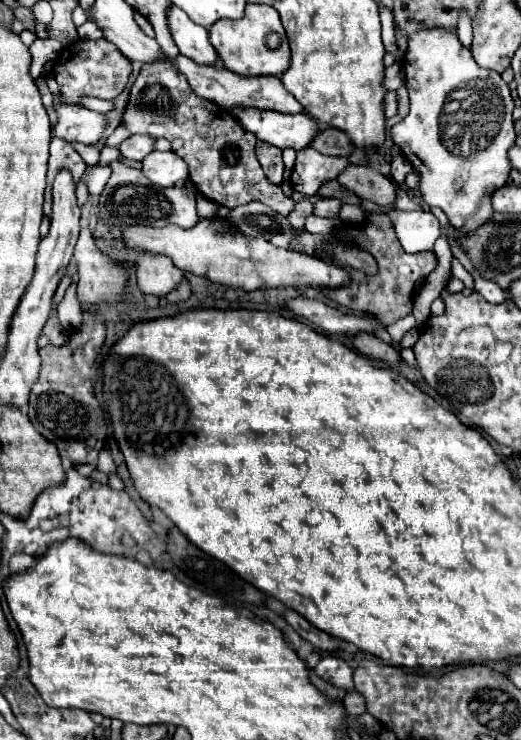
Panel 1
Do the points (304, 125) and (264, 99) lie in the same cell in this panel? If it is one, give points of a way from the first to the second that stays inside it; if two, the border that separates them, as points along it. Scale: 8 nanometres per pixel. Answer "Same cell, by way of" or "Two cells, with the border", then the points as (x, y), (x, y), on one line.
Two cells, with the border (232, 112), (249, 111), (250, 108), (260, 109), (261, 111), (267, 110), (270, 112), (279, 112), (284, 114), (299, 114), (304, 112)

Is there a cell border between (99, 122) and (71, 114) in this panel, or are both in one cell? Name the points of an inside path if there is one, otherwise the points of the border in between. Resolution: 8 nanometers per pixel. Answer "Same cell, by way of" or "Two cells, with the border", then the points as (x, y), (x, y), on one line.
Same cell, by way of (85, 119)

